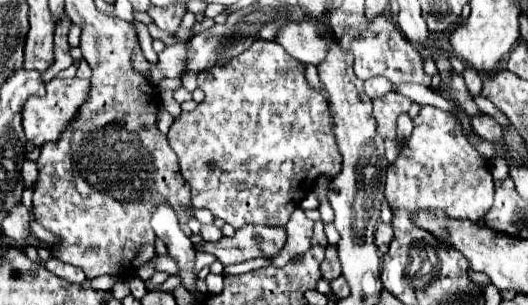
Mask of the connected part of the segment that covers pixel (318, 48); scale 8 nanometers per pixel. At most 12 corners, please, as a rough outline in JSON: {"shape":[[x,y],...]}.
{"shape":[[308,19],[286,21],[274,37],[300,63],[318,65],[330,37]]}

